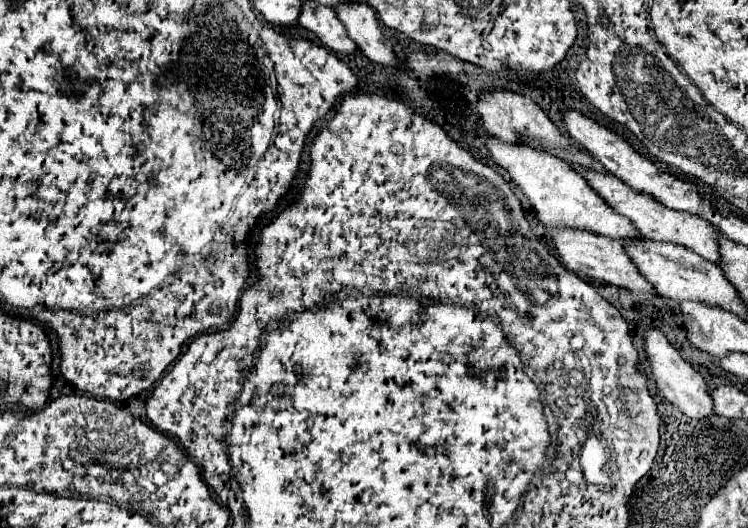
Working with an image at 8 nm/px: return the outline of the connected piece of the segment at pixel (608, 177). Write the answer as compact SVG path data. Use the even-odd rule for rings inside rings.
M577 167L577 169L587 179L587 183L591 183L591 187L603 197L603 201L611 209L615 209L619 215L631 219L631 223L635 227L639 227L639 231L645 239L681 245L681 247L701 255L709 263L713 263L717 267L721 265L721 253L719 253L719 241L717 241L719 231L711 223L707 223L705 219L699 219L695 215L687 215L687 213L681 213L681 211L677 213L677 211L671 211L667 207L659 207L659 203L655 203L649 195L635 195L635 191L631 191L625 183L619 183L619 179L613 179L611 173L599 175L595 171L583 171L583 167Z

